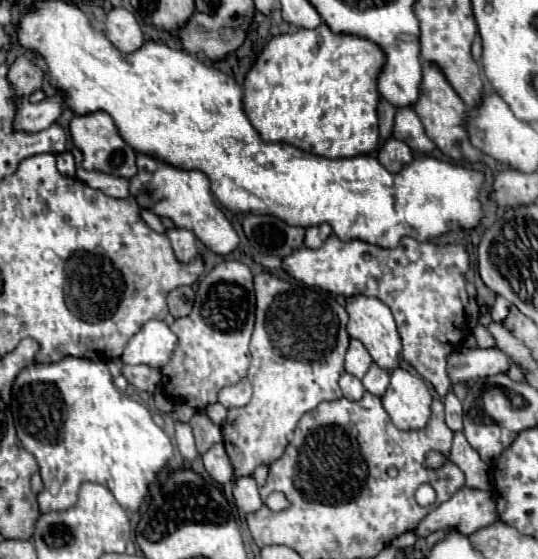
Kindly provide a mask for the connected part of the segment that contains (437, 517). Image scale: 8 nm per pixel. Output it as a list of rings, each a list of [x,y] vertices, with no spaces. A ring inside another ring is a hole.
[[[462,486],[454,496],[426,514],[422,522],[412,530],[416,536],[426,538],[438,528],[458,528],[462,534],[472,534],[484,526],[490,526],[498,520],[498,510],[492,492],[474,490]]]

